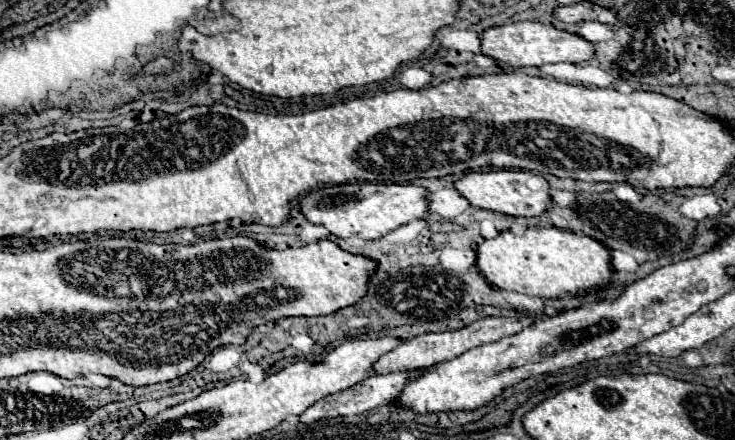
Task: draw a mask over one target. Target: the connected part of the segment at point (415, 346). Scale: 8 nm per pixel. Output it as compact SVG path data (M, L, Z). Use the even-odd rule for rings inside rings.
M489 316L489 318L481 318L461 330L453 330L453 332L439 332L439 334L421 334L421 336L415 336L411 340L405 340L401 342L395 350L383 354L383 358L379 358L379 362L375 362L373 366L373 372L375 374L389 374L389 372L405 372L405 370L419 370L419 368L429 368L437 362L443 362L443 360L451 360L451 358L457 358L459 354L475 348L475 346L481 346L481 344L487 344L487 342L495 342L503 336L509 336L509 334L515 334L515 332L521 332L525 326L533 324L535 320L539 318L495 318L495 316Z

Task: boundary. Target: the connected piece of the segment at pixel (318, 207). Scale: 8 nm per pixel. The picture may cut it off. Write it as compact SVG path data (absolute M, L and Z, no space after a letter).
M339 184L311 192L301 200L301 210L309 222L325 226L339 238L381 238L403 224L429 214L427 190L415 184Z

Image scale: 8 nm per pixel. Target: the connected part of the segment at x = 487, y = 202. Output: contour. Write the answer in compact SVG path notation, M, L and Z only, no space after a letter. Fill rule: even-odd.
M491 170L491 172L471 172L457 180L455 188L471 202L471 206L503 212L509 216L541 216L551 204L549 182L529 170Z

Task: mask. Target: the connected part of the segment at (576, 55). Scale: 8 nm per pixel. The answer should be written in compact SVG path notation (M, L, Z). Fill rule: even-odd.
M513 22L513 24L503 24L497 28L489 28L483 32L483 44L481 50L483 54L507 62L513 68L521 66L541 66L541 64L555 64L555 62L585 62L595 58L595 46L567 30L557 30L555 26L545 26L541 22Z

